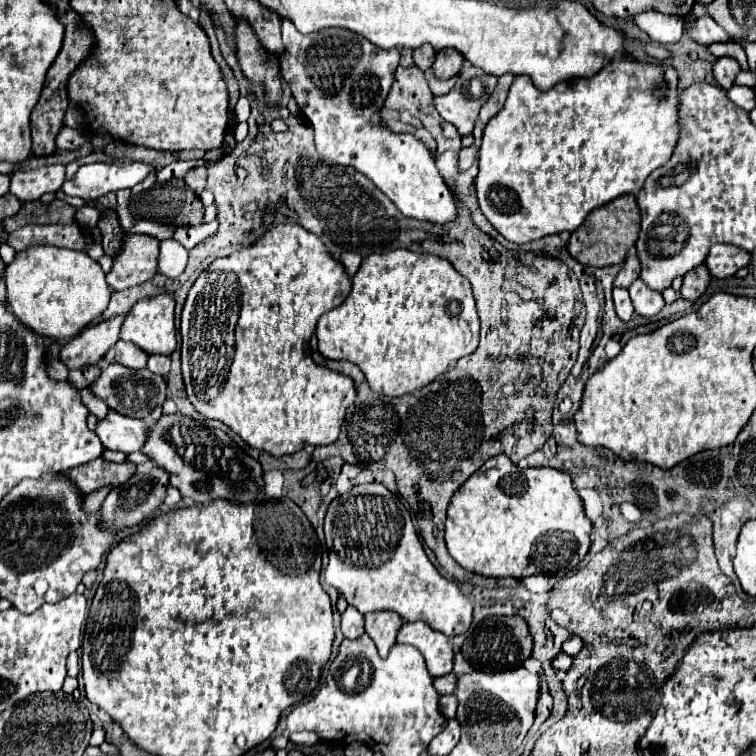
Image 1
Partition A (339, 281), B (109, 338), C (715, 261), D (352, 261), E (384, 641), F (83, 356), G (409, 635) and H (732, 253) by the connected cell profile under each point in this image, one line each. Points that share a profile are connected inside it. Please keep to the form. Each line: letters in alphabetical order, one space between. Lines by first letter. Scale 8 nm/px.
A
B F
C H
D
E
G

